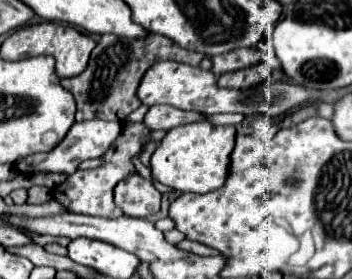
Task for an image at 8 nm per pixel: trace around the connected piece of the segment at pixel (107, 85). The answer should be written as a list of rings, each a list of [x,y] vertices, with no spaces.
[[[149,33],[149,37],[145,37],[143,41],[123,39],[123,37],[115,37],[115,35],[103,35],[91,53],[87,69],[77,77],[61,79],[61,85],[67,91],[71,91],[77,101],[77,117],[75,119],[77,121],[103,119],[103,121],[119,121],[121,123],[131,111],[135,111],[141,105],[141,101],[137,101],[137,97],[135,97],[135,89],[139,87],[141,77],[145,75],[145,71],[151,65],[155,65],[157,61],[163,61],[163,59],[199,65],[203,55],[183,49],[163,35]]]

